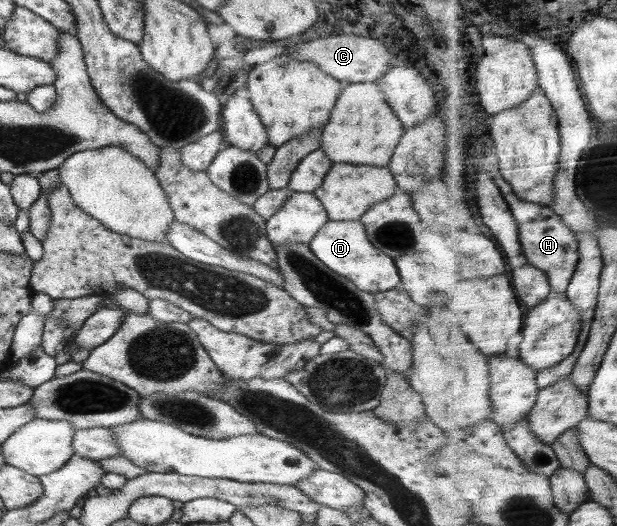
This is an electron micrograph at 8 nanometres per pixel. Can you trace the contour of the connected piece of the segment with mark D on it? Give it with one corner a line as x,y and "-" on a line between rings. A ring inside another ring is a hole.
329,220
308,244
313,255
323,265
346,277
363,291
376,294
377,292
391,290
401,283
394,259
371,245
365,226
359,220

